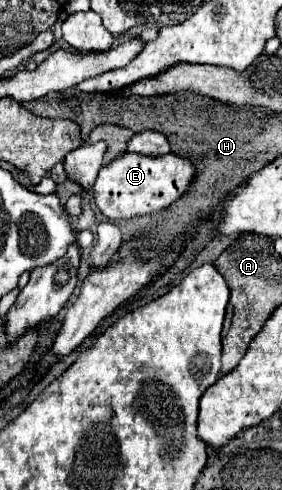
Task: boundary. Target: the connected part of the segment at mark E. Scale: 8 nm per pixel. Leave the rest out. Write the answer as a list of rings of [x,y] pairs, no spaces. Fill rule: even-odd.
[[[126,152],[118,160],[102,166],[102,172],[98,174],[98,180],[92,188],[94,200],[98,210],[110,222],[160,212],[166,210],[176,200],[180,200],[190,190],[196,176],[194,170],[196,168],[188,158],[178,156],[174,152],[168,152],[164,156],[144,156]]]

